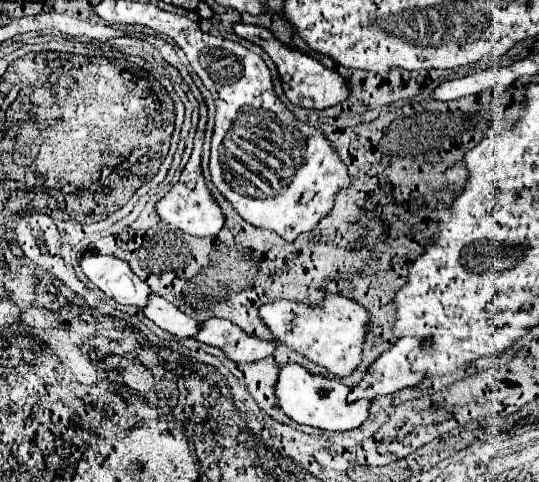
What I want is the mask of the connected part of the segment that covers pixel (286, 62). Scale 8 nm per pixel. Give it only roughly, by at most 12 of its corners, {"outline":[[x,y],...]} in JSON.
{"outline":[[233,24],[277,66],[295,106],[323,110],[349,96],[347,82],[269,30]]}

